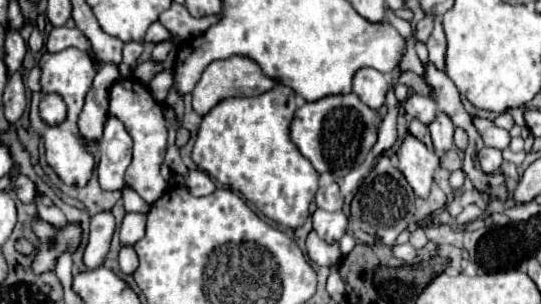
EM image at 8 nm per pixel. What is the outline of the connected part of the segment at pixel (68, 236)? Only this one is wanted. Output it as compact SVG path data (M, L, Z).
M37 220L33 222L35 234L41 238L41 246L37 254L33 256L33 272L41 274L47 270L53 270L57 264L57 258L63 250L75 250L79 246L81 230L77 224L67 224L65 230L55 230L51 224Z

